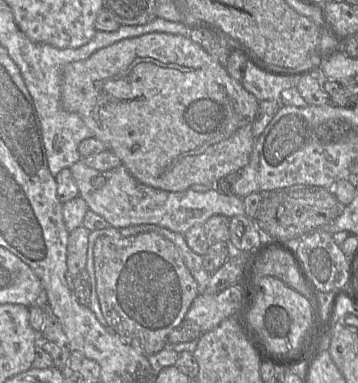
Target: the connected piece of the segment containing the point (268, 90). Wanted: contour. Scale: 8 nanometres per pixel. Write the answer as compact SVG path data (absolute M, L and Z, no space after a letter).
M248 59L241 84L248 92L253 94L258 101L279 101L281 92L290 88L290 84L296 80L297 78L265 73L255 67L253 62Z

